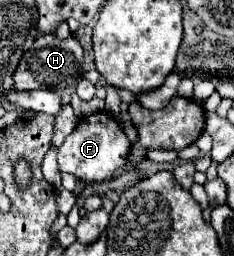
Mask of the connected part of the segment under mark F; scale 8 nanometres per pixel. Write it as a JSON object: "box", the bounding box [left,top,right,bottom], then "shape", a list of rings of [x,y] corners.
{"box":[58,111,132,185],"shape":[[[100,111],[78,121],[76,129],[66,137],[66,141],[58,149],[58,167],[74,175],[76,179],[84,181],[86,185],[104,183],[126,167],[130,149],[132,149],[132,143],[122,131],[122,127],[118,125],[118,121],[110,113]]]}

